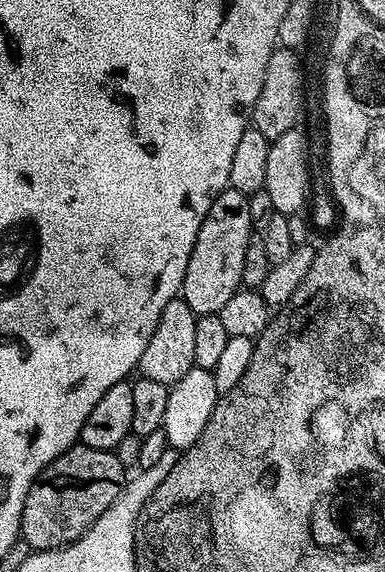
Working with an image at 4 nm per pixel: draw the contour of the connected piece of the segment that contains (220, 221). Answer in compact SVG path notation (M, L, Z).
M227 187L210 206L210 214L202 222L202 230L198 230L198 238L194 242L194 250L190 254L190 266L186 266L186 278L182 289L182 298L194 310L197 316L215 316L234 298L234 294L241 287L242 258L246 258L246 246L254 229L250 222L250 206L248 197L238 190Z

